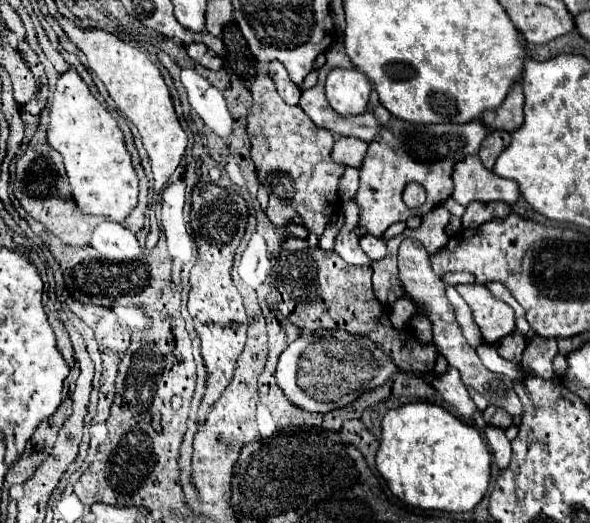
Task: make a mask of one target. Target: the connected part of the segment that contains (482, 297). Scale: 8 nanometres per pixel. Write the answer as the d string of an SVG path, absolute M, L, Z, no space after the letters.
M458 284L458 294L472 310L474 322L482 332L484 342L498 342L514 330L514 310L494 298L482 284Z

